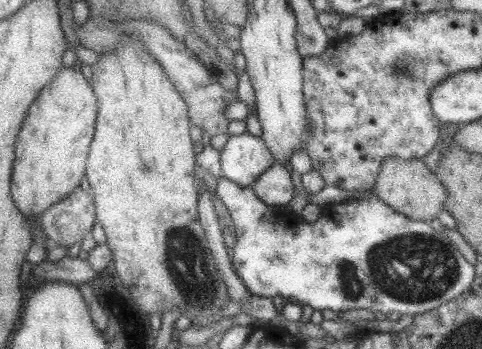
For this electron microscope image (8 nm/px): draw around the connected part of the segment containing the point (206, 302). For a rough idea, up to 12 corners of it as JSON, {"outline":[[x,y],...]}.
{"outline":[[130,35],[84,174],[140,312],[212,325],[184,99]]}

